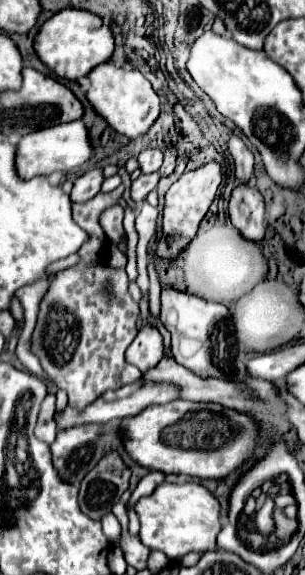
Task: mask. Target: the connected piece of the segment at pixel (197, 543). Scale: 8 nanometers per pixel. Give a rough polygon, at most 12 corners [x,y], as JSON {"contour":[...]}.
{"contour":[[161,483],[135,505],[139,539],[169,559],[217,551],[219,501]]}

